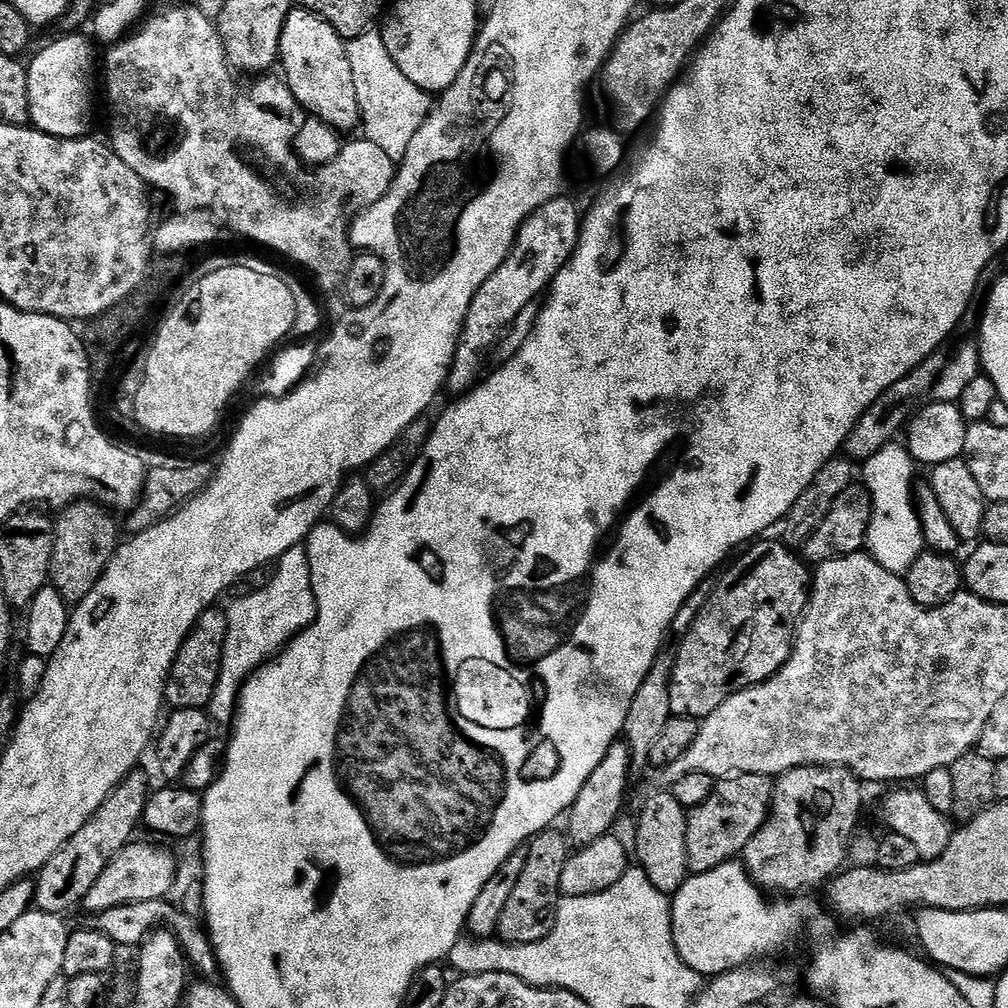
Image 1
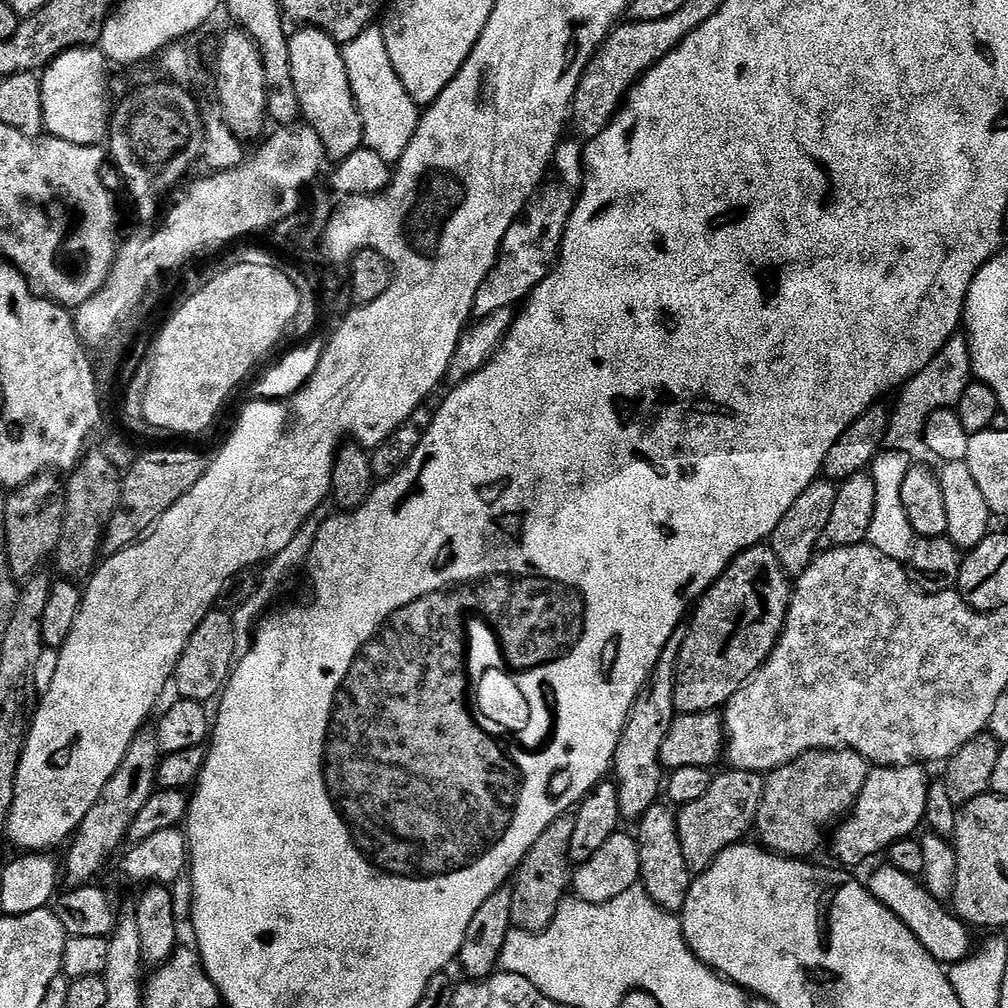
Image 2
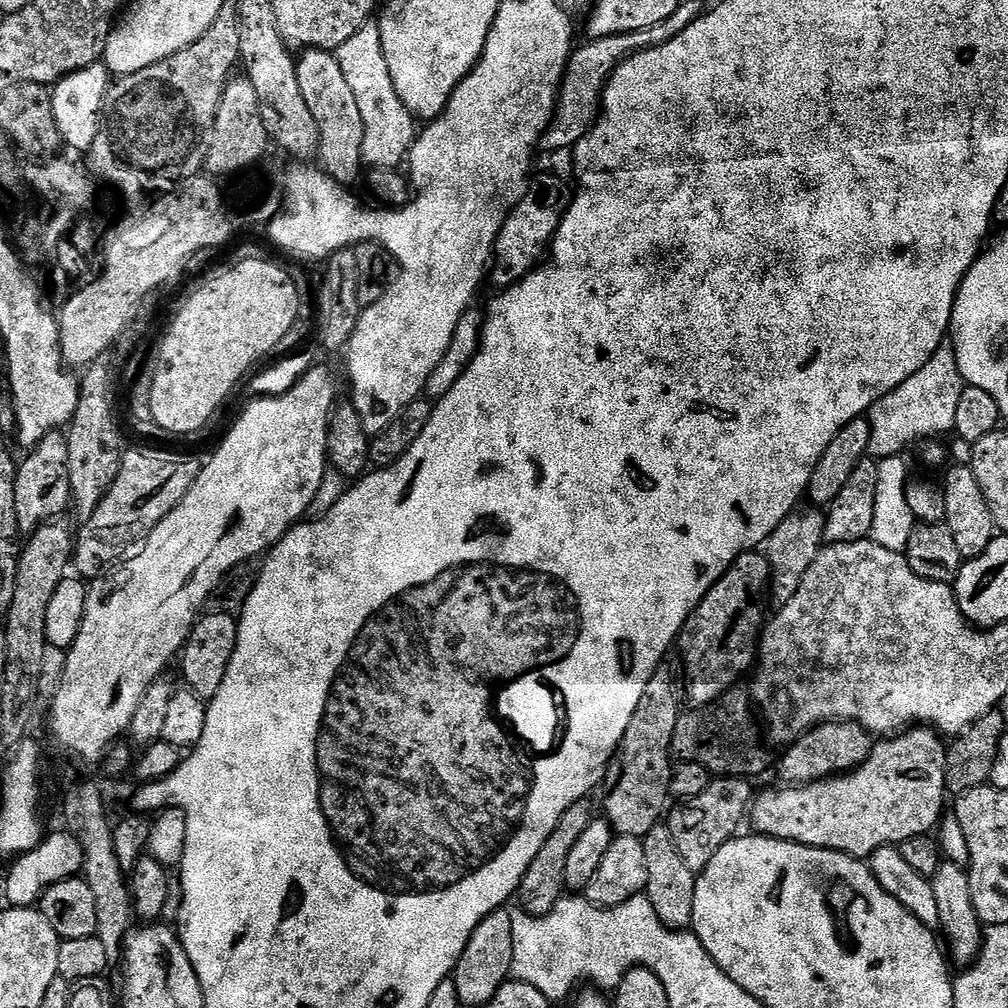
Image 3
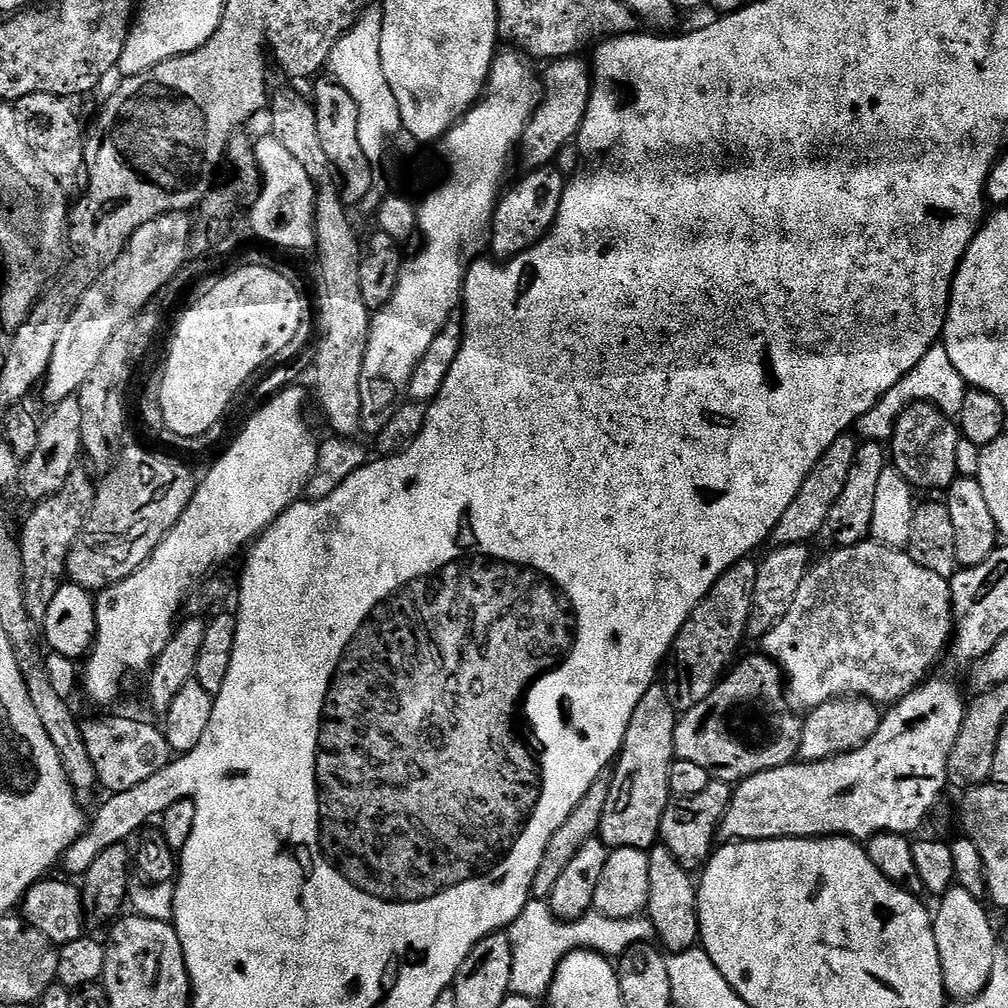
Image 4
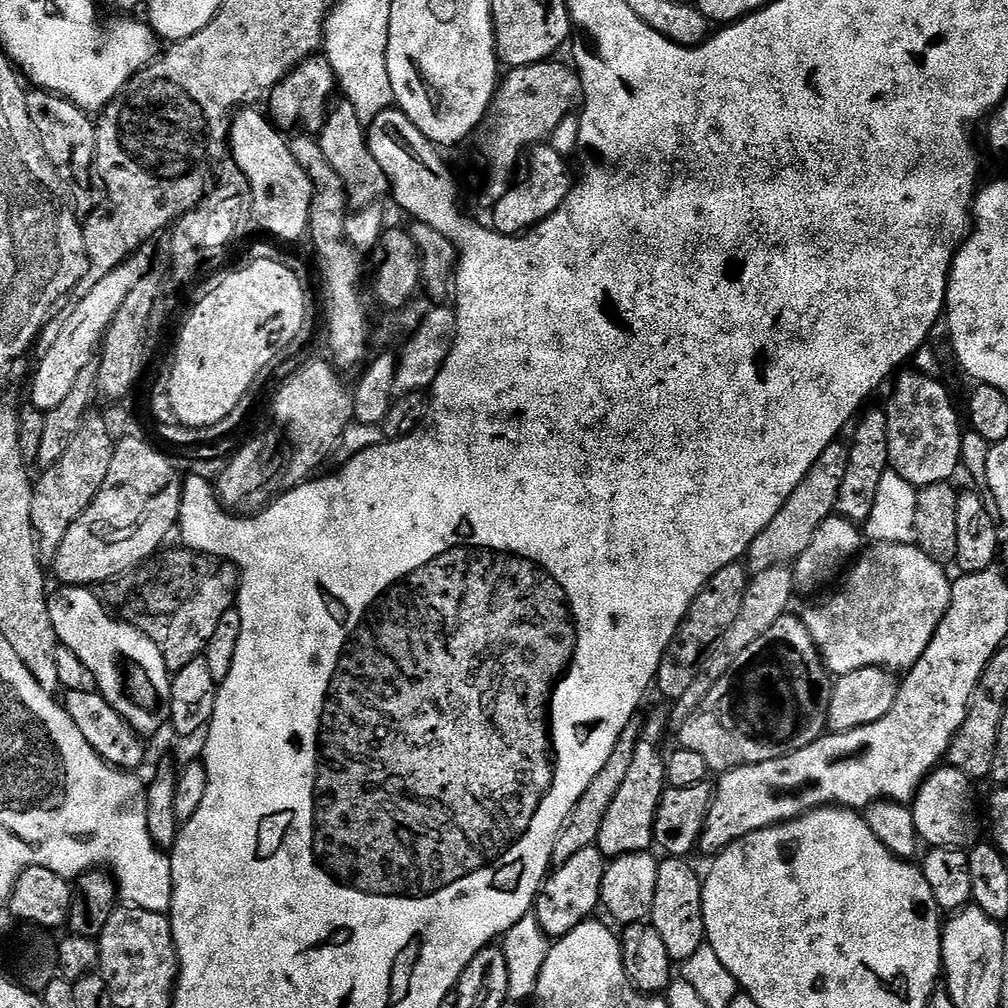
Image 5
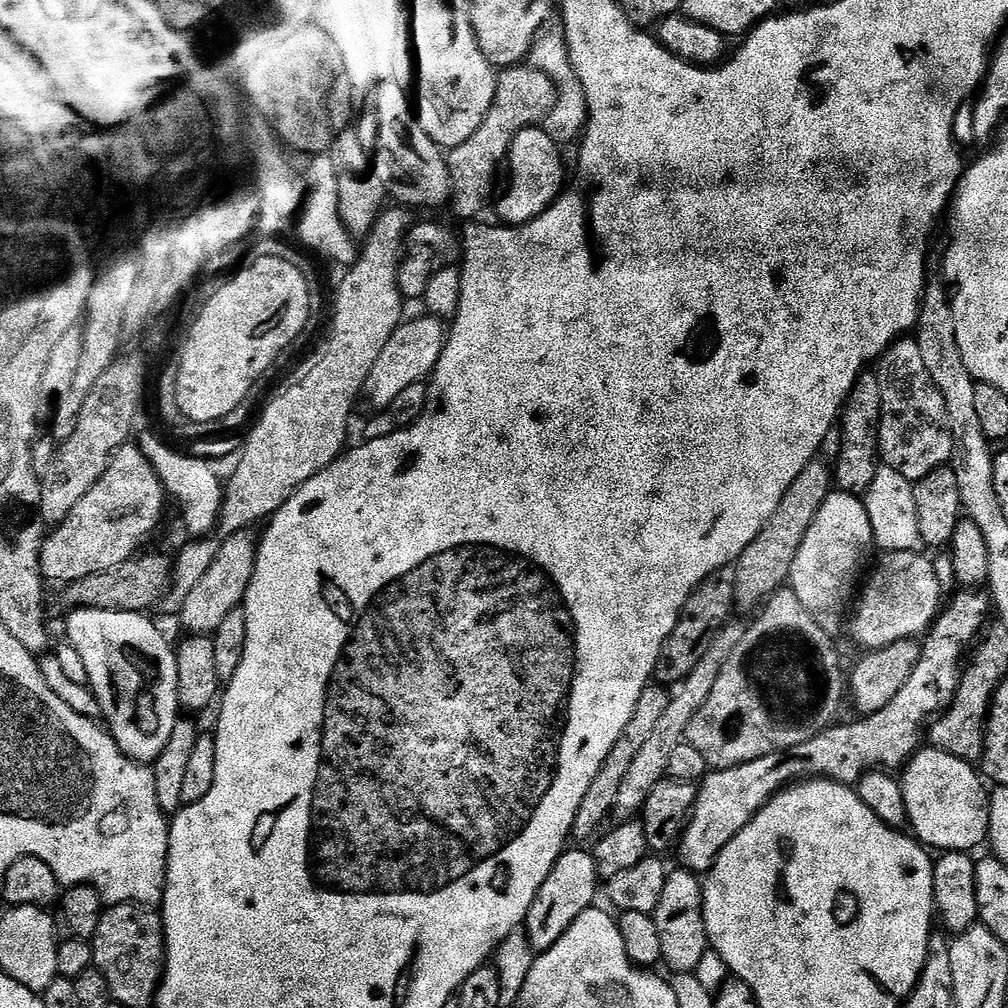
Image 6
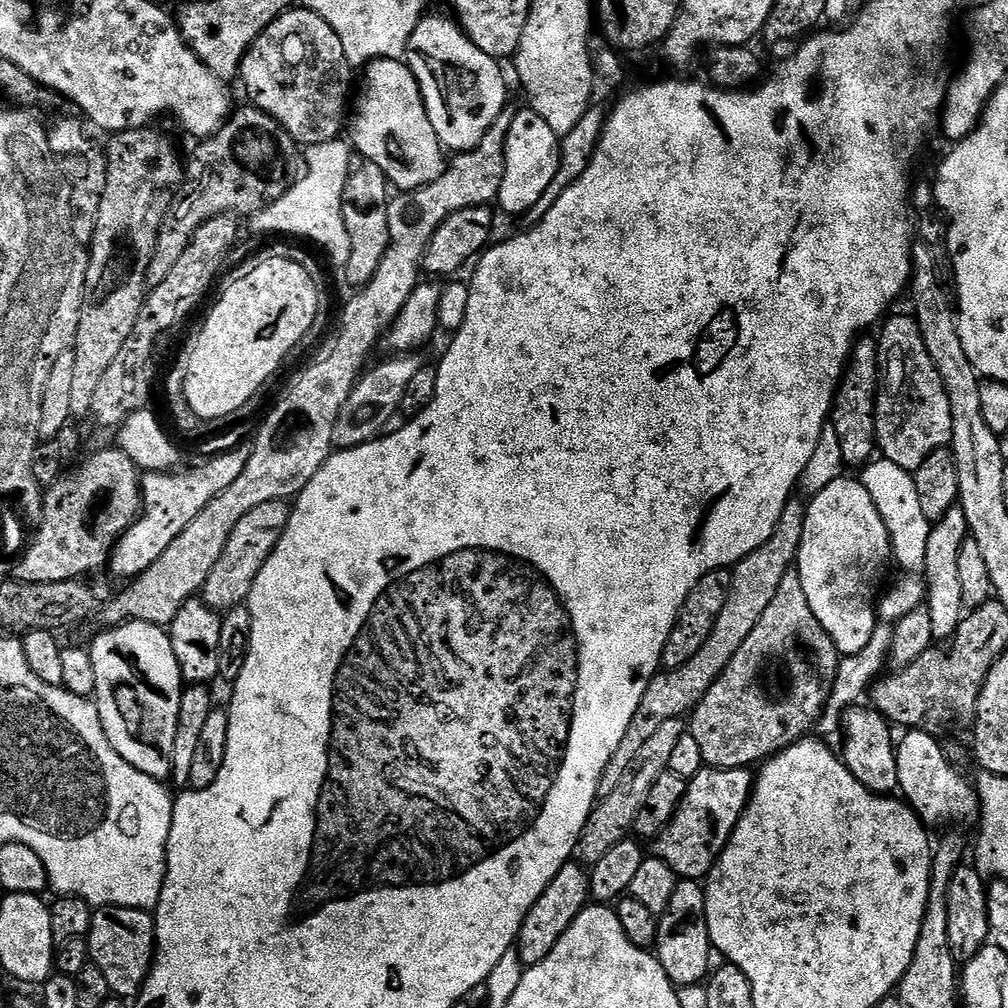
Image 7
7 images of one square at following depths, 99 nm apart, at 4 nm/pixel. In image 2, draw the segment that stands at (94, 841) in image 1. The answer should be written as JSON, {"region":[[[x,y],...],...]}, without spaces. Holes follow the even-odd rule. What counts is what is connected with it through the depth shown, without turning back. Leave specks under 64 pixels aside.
{"region":[[[142,730],[130,742],[130,750],[126,750],[126,758],[122,758],[122,766],[106,782],[98,802],[90,806],[90,814],[77,828],[66,860],[62,862],[62,878],[68,888],[83,887],[91,880],[104,866],[106,860],[112,855],[121,844],[127,839],[130,822],[138,818],[142,806],[146,806],[147,800],[152,793],[157,791],[158,785],[156,775],[160,769],[162,753],[156,741],[155,731]]]}

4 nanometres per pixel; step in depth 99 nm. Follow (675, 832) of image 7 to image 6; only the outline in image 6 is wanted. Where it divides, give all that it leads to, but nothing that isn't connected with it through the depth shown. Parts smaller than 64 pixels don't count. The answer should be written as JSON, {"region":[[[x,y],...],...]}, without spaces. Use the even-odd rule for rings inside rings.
{"region":[[[960,590],[956,594],[949,604],[947,601],[943,605],[936,623],[923,637],[920,661],[914,666],[906,686],[884,709],[858,718],[862,720],[856,720],[853,724],[829,726],[826,731],[810,738],[810,742],[802,742],[802,746],[792,748],[789,752],[766,754],[766,758],[758,758],[749,764],[709,771],[699,781],[692,817],[688,819],[684,835],[680,837],[679,863],[689,872],[707,874],[718,854],[722,854],[726,842],[730,842],[730,838],[734,838],[742,826],[750,823],[758,810],[772,801],[772,797],[793,782],[805,778],[823,778],[856,786],[873,769],[896,770],[906,765],[921,747],[926,725],[954,698],[960,685],[962,661],[990,620],[990,596],[987,591]]]}

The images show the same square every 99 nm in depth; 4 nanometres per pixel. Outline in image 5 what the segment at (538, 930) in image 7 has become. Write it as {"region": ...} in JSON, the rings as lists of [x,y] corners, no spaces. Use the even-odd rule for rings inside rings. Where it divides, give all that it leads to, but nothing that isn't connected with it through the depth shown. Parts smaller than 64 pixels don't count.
{"region":[[[593,846],[586,850],[578,850],[574,858],[559,865],[544,882],[540,895],[536,898],[534,915],[542,930],[550,938],[559,938],[570,934],[579,924],[593,915],[595,908],[601,907],[600,891],[606,867],[606,857],[599,848]]]}

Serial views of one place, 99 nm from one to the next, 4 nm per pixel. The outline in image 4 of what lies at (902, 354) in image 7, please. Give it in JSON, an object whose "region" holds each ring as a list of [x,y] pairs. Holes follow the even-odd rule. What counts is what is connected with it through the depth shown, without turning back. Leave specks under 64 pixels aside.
{"region":[[[915,402],[904,409],[896,420],[890,439],[893,467],[897,468],[915,489],[947,489],[958,474],[957,452],[961,439],[959,425],[951,417],[931,402]]]}

